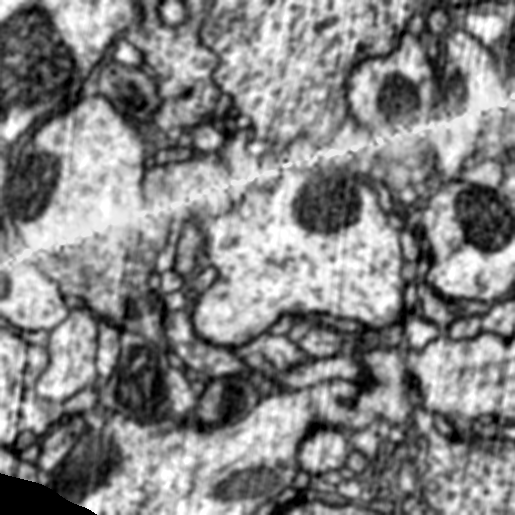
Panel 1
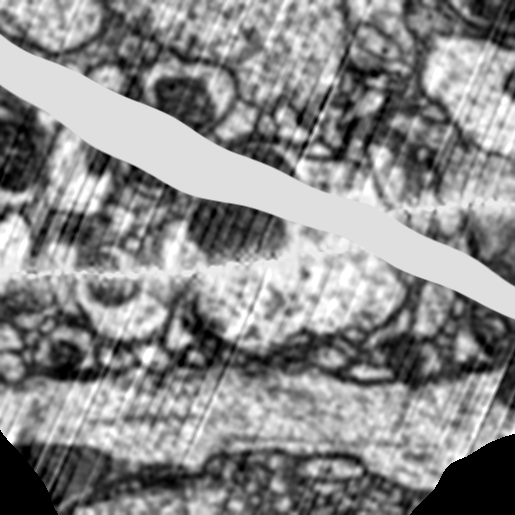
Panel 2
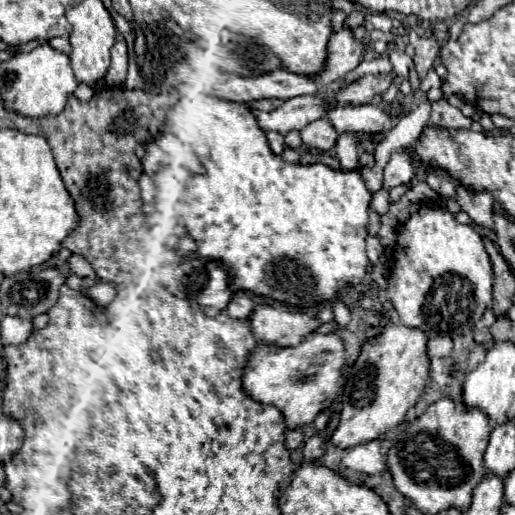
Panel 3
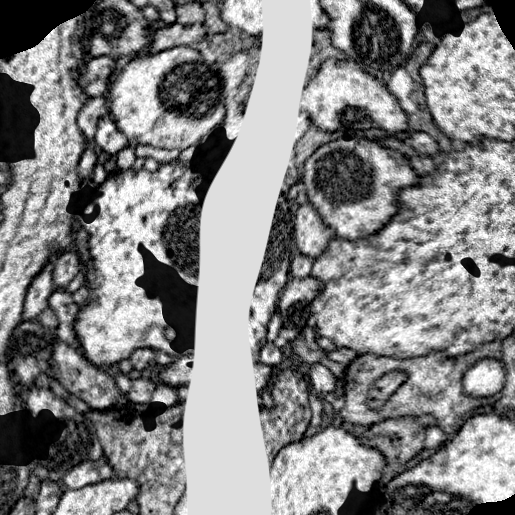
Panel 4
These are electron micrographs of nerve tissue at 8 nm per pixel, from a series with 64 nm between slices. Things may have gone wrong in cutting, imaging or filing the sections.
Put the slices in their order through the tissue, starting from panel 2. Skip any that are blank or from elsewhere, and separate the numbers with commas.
2, 4, 1, 3

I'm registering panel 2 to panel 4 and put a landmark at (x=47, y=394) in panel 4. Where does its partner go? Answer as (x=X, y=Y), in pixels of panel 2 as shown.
(x=451, y=347)

